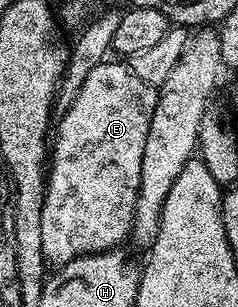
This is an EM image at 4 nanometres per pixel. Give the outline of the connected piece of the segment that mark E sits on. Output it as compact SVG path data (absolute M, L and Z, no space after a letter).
M112 59L93 67L77 99L65 110L59 127L53 131L53 148L49 153L47 190L41 207L41 251L45 251L48 266L67 265L90 253L106 253L128 240L131 220L141 187L141 155L145 155L145 139L149 139L149 123L157 107L159 91L133 75L130 64L118 65Z

